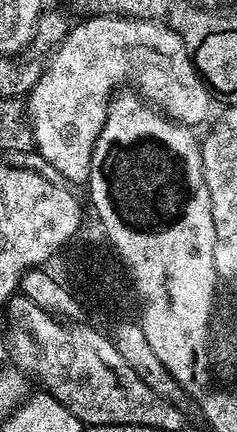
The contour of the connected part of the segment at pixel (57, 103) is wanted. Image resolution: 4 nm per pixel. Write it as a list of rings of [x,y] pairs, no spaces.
[[[89,16],[81,19],[79,22],[81,24],[78,25],[77,28],[76,25],[69,27],[67,38],[60,43],[55,52],[52,53],[48,63],[44,65],[44,73],[36,79],[36,84],[26,97],[26,107],[28,109],[28,118],[32,121],[32,138],[35,151],[39,152],[42,158],[46,158],[46,162],[50,162],[50,166],[54,166],[54,170],[58,170],[65,181],[67,179],[73,180],[74,183],[83,185],[88,178],[92,146],[97,143],[98,137],[104,131],[104,119],[108,113],[108,102],[117,86],[127,85],[124,83],[129,80],[129,82],[133,84],[129,85],[131,85],[147,103],[163,112],[168,119],[175,120],[176,123],[185,126],[197,126],[196,124],[202,123],[204,119],[206,119],[205,121],[209,119],[208,96],[210,97],[210,89],[208,85],[204,83],[204,79],[200,77],[196,67],[192,65],[192,58],[188,55],[188,51],[180,35],[174,30],[167,28],[165,24],[159,24],[153,20],[129,20],[127,16]]]

